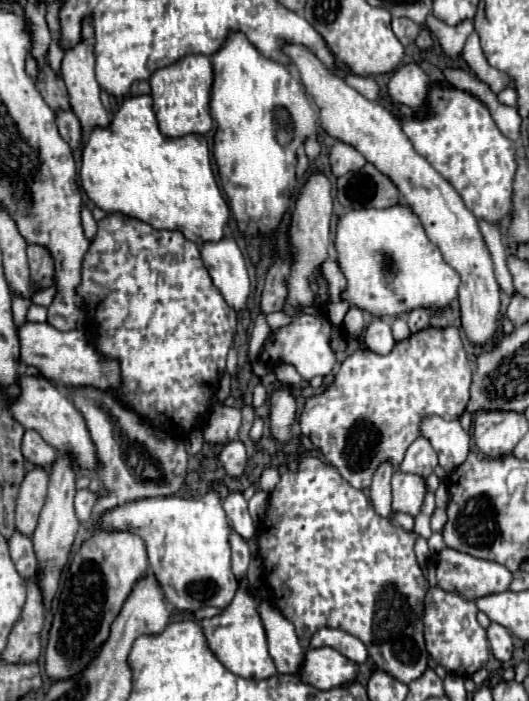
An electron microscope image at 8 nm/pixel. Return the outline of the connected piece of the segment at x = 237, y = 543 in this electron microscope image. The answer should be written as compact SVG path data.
M238 533L230 535L230 545L232 545L232 571L234 571L236 579L242 581L246 577L252 553L248 549L248 543Z

